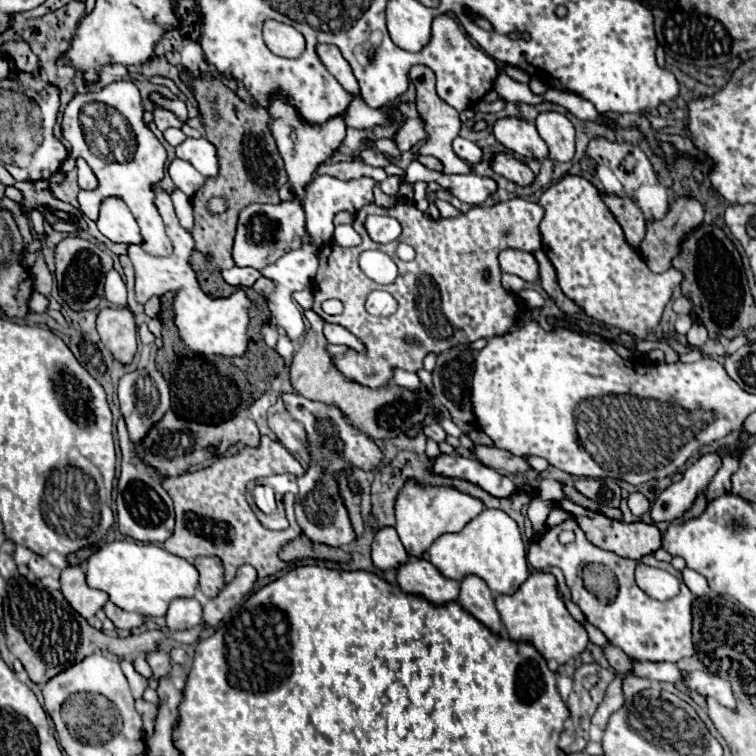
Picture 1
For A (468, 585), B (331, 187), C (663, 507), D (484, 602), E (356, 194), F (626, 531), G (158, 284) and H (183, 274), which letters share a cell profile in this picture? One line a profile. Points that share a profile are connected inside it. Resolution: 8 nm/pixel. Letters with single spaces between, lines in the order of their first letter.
A D
B E
C
F
G H

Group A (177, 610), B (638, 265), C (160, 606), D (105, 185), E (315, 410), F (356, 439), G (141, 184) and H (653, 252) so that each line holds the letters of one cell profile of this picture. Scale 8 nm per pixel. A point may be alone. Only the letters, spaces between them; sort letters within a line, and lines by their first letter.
A
B
C
D G
E F
H

